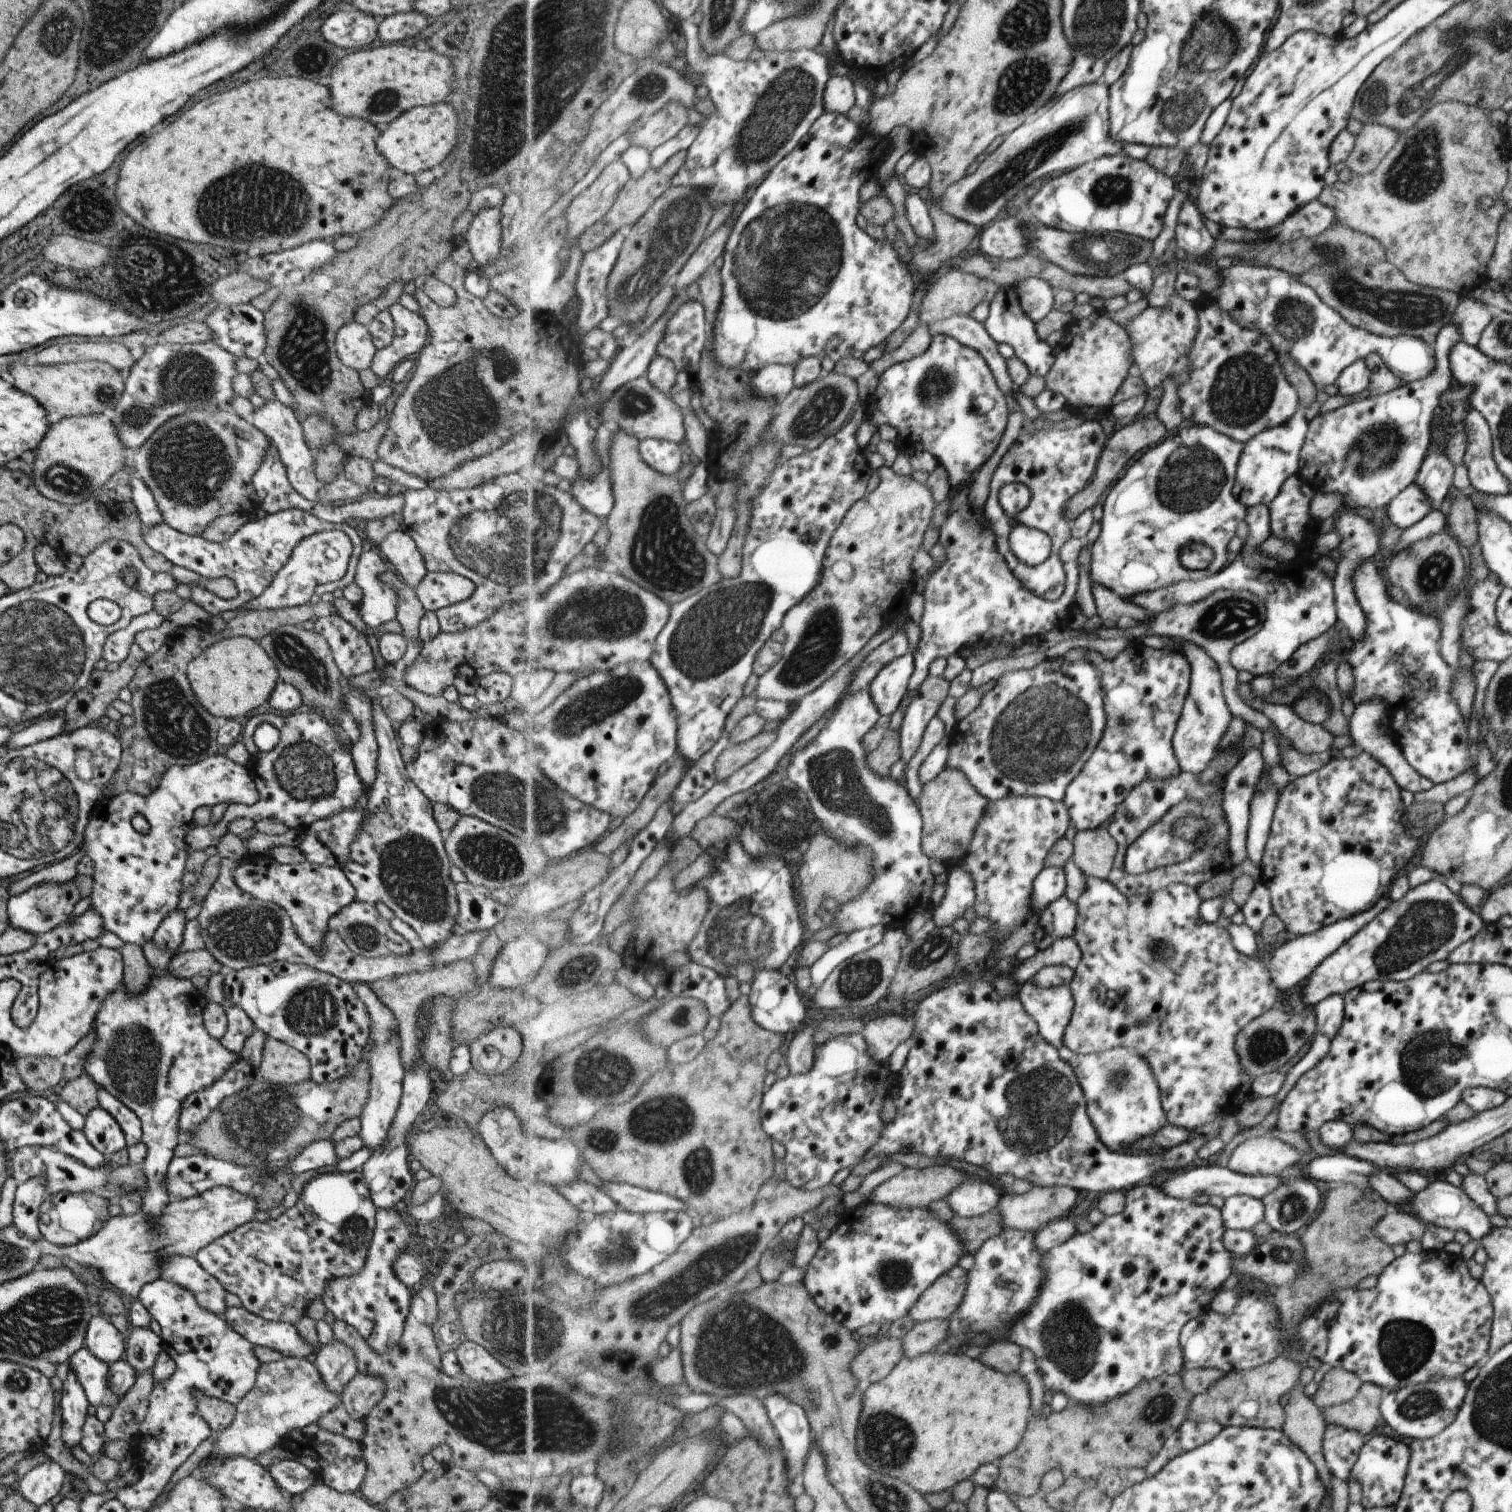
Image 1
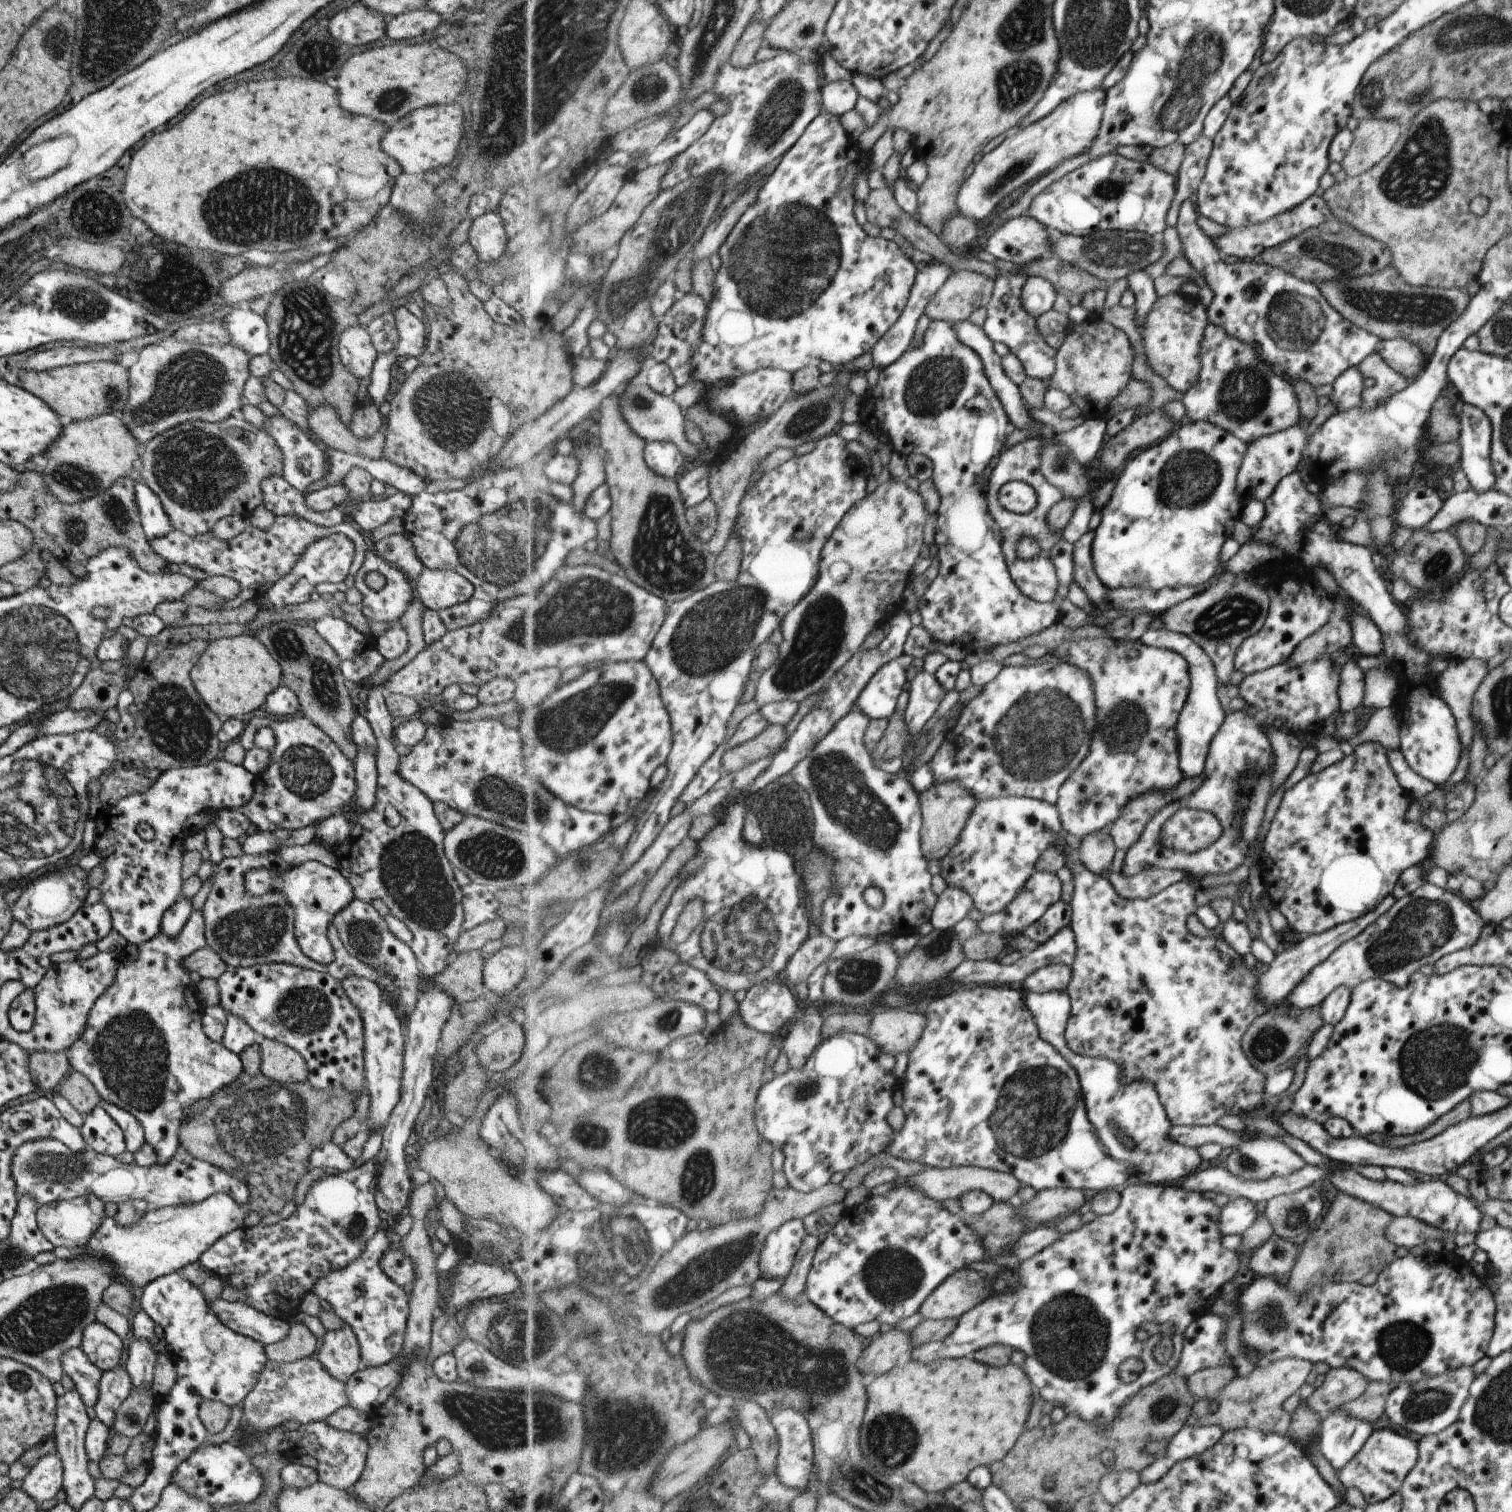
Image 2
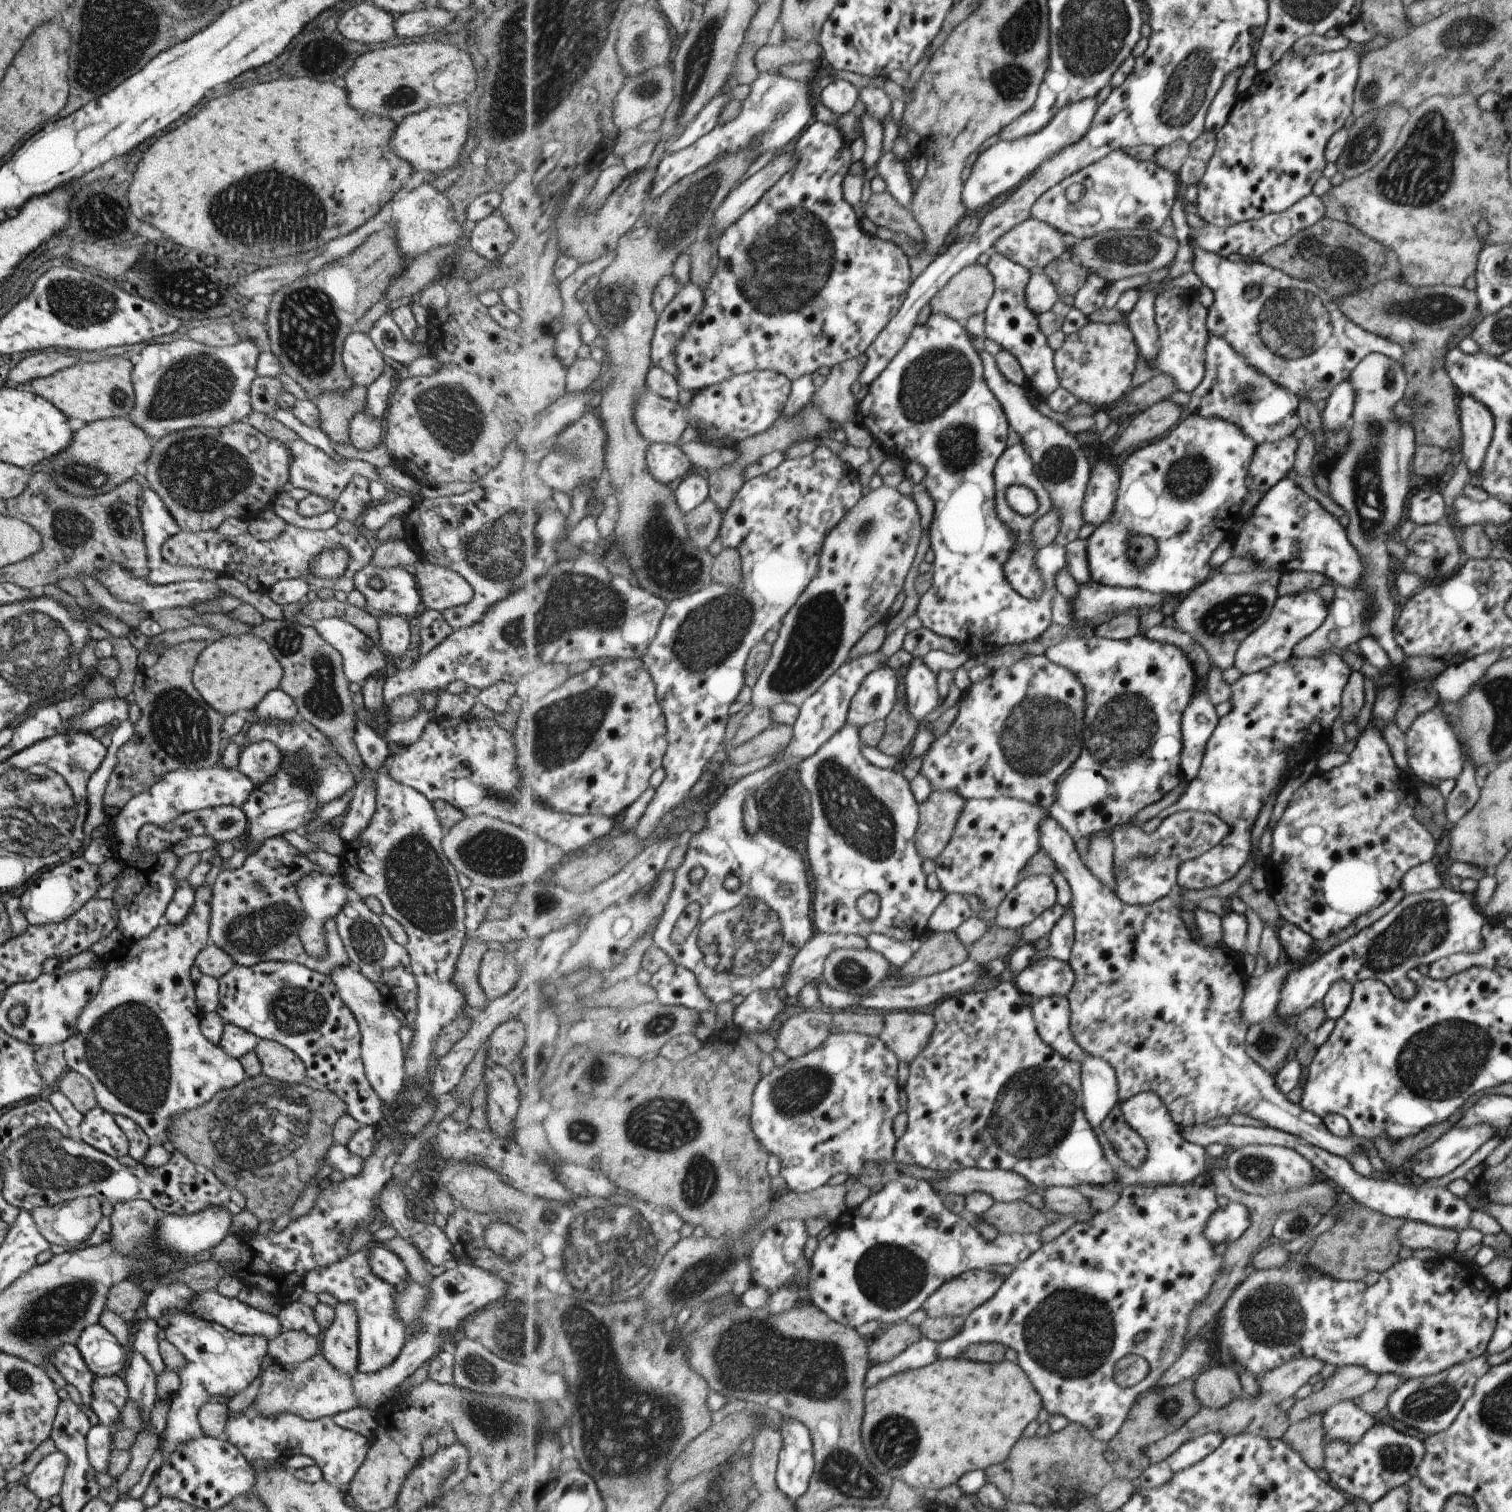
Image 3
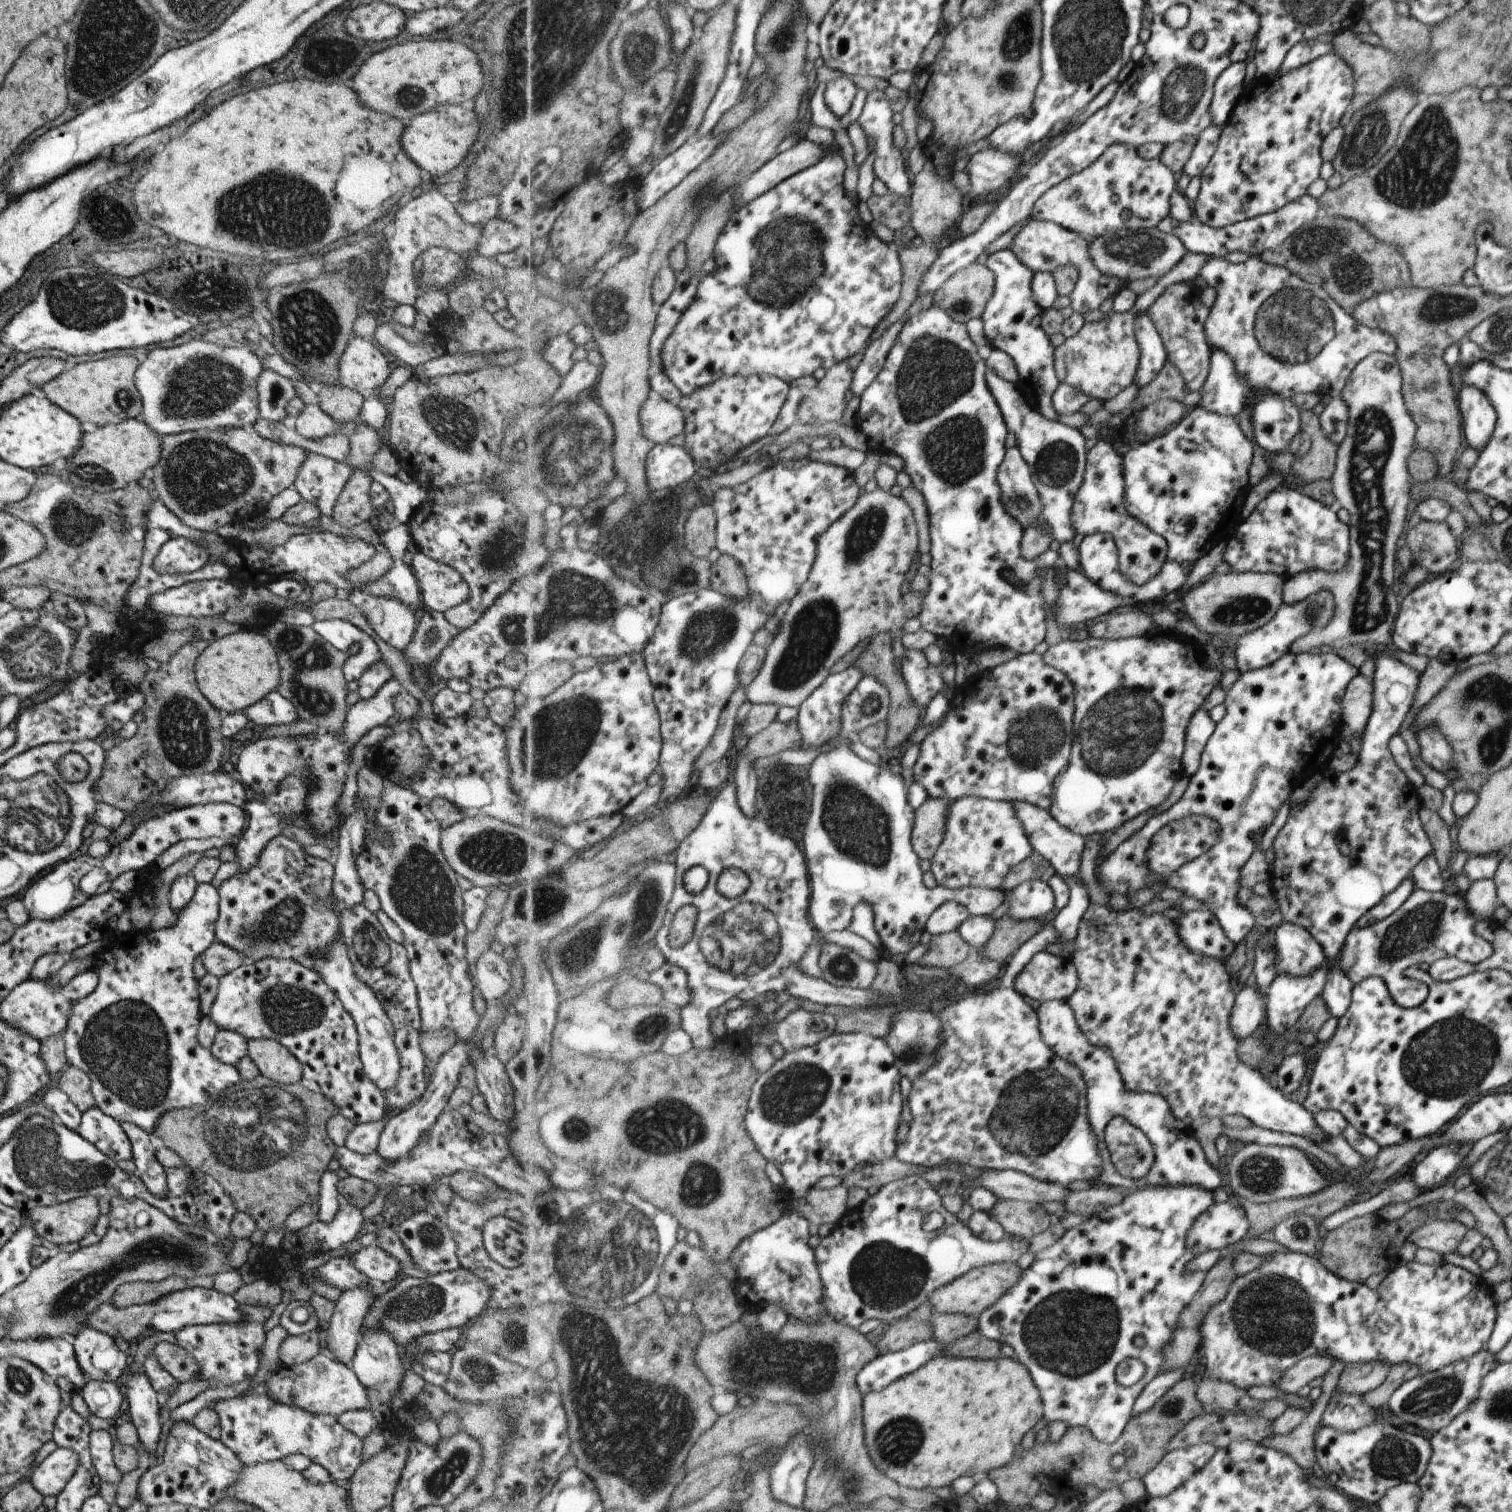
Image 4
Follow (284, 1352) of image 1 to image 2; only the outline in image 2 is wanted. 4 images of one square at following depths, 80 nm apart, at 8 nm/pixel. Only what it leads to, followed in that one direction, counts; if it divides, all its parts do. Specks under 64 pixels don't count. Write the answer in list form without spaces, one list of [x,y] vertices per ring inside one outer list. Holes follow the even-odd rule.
[[[220,1296],[206,1302],[209,1312],[229,1330],[259,1341],[263,1346],[279,1342],[288,1333],[287,1321],[260,1313],[243,1301],[227,1302]]]

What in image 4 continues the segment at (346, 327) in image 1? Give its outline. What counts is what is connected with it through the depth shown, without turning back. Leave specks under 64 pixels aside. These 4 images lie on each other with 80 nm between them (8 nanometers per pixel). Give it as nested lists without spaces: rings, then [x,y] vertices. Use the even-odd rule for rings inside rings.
[[[350,337],[338,358],[338,386],[359,394],[379,389],[390,374],[387,360],[369,339]]]

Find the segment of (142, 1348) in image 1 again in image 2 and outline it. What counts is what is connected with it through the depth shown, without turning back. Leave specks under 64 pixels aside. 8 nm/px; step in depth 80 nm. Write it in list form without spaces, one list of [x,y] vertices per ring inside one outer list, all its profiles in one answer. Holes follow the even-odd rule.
[[[134,1339],[127,1345],[127,1360],[124,1371],[128,1374],[132,1389],[149,1391],[153,1380],[153,1364],[157,1353],[150,1343]]]

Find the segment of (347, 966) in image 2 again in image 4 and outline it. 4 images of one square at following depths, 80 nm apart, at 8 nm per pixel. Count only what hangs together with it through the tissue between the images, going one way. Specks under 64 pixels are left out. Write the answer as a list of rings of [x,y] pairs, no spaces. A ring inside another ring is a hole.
[[[282,835],[274,836],[260,851],[254,867],[241,875],[233,875],[216,889],[218,917],[214,924],[215,940],[240,952],[245,963],[273,957],[293,959],[299,964],[311,966],[313,955],[326,951],[333,941],[337,941],[338,918],[329,901],[333,875],[331,860],[307,855],[299,843]]]

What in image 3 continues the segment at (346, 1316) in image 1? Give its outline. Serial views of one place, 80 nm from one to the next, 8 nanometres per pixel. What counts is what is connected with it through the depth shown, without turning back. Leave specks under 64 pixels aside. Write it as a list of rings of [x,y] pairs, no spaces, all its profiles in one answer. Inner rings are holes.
[[[366,1245],[340,1261],[315,1267],[304,1274],[301,1287],[307,1292],[329,1292],[337,1302],[352,1302],[356,1308],[358,1326],[358,1355],[355,1373],[368,1375],[388,1367],[399,1354],[405,1337],[402,1322],[394,1313],[395,1291],[390,1284],[383,1282],[370,1272],[366,1264],[366,1254],[370,1246]]]

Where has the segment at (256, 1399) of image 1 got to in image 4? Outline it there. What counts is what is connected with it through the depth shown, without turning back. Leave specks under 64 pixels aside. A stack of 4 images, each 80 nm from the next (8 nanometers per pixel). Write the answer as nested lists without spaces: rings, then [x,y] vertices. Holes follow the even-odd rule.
[[[328,1352],[317,1353],[307,1362],[288,1365],[284,1360],[265,1379],[266,1393],[278,1403],[297,1406],[310,1413],[323,1413],[338,1417],[345,1411],[365,1409],[368,1396],[349,1365],[333,1358]]]

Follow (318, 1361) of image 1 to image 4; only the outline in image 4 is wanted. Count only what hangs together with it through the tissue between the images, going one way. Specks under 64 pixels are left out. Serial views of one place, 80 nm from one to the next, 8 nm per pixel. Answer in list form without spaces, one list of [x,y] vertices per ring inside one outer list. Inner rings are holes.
[[[366,1286],[343,1291],[334,1302],[329,1320],[327,1350],[333,1358],[349,1365],[359,1341],[360,1322],[372,1303],[372,1294]]]

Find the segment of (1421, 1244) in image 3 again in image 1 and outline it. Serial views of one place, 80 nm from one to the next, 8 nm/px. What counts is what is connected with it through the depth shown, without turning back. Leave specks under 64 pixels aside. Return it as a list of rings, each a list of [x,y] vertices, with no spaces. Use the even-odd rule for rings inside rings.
[[[1390,1209],[1373,1226],[1373,1234],[1390,1248],[1396,1244],[1405,1245],[1410,1240],[1420,1240],[1426,1230],[1426,1224],[1417,1217]]]

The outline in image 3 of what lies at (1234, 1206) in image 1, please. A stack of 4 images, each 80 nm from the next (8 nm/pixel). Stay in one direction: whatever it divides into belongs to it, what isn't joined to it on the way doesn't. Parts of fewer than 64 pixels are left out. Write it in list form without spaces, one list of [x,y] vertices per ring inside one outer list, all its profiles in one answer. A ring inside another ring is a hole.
[[[1227,1203],[1220,1206],[1208,1218],[1204,1226],[1204,1236],[1213,1246],[1229,1244],[1247,1232],[1249,1218],[1247,1209],[1239,1203]]]

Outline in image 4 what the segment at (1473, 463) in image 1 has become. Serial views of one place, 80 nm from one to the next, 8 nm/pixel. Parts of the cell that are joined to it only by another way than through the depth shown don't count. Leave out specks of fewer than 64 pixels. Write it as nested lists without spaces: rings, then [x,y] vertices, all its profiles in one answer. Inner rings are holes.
[[[1463,385],[1458,394],[1466,444],[1481,452],[1495,430],[1495,408],[1486,394],[1476,386]]]

